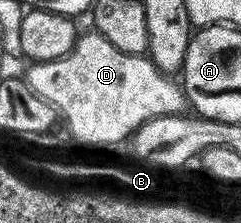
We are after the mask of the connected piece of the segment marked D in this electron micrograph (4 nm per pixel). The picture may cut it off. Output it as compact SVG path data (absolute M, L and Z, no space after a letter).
M94 29L80 34L75 40L73 49L65 53L65 57L57 57L53 61L31 63L28 66L25 81L37 95L45 95L49 100L59 103L64 114L71 119L71 127L82 139L98 140L102 145L114 145L127 133L137 130L151 119L160 116L178 116L185 107L185 96L180 84L174 78L160 71L147 55L130 55L121 53L114 45L109 45L105 37Z

